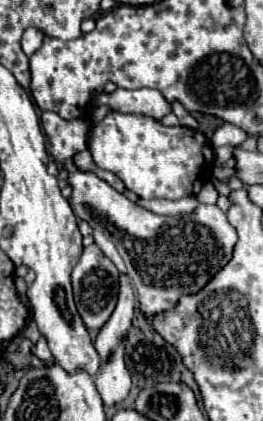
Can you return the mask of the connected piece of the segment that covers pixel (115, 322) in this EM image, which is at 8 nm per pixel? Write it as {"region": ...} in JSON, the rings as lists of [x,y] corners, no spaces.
{"region":[[[126,275],[120,277],[120,293],[118,293],[118,305],[106,325],[100,329],[98,337],[94,339],[94,347],[98,349],[100,361],[106,363],[110,359],[110,353],[128,337],[128,329],[132,325],[136,307],[134,287]]]}

